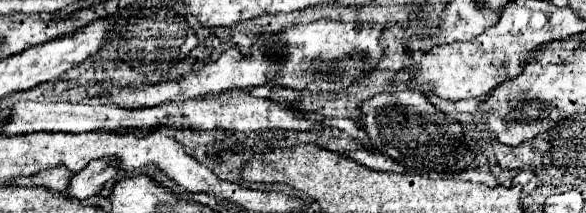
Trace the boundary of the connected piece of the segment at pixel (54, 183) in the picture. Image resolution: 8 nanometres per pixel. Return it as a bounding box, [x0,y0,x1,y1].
[35,166,71,192]

